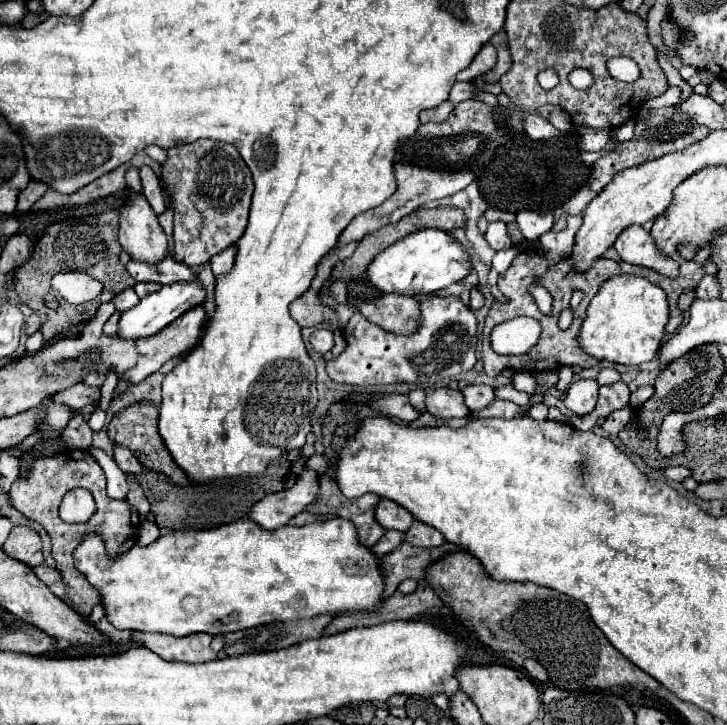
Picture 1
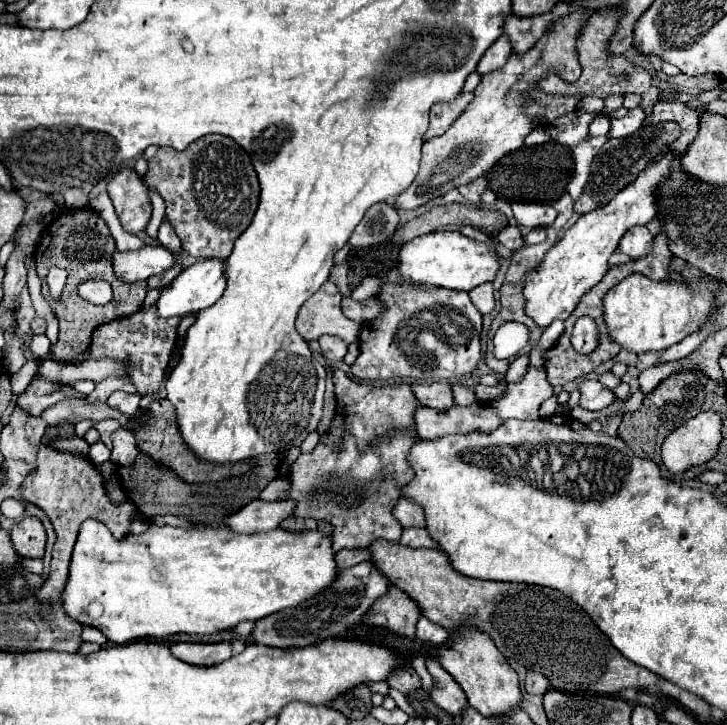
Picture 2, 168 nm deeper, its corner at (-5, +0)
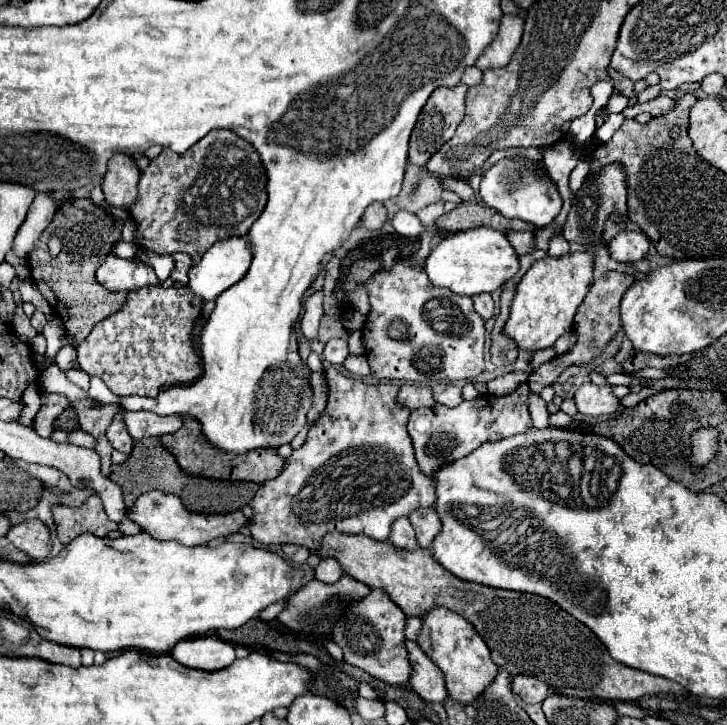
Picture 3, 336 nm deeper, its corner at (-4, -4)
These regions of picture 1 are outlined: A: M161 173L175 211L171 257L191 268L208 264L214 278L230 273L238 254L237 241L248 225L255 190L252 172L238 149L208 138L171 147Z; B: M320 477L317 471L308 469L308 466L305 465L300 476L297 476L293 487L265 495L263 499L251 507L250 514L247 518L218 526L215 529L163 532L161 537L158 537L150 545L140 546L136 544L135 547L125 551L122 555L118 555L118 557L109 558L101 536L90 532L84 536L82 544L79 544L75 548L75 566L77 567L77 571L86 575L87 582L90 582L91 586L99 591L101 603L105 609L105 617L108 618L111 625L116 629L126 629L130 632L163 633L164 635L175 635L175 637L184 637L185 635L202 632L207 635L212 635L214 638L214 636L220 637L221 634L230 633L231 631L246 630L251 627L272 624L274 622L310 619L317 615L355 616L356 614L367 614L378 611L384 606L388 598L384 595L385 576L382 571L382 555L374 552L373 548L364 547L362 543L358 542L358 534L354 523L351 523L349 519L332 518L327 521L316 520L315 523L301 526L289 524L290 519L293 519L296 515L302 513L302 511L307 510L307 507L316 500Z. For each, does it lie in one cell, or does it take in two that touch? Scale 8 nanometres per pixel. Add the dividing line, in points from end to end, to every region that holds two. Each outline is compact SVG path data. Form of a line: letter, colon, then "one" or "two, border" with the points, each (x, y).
A: two, border (236, 244), (230, 243), (224, 249), (217, 252), (208, 261), (208, 264)
B: two, border (248, 517), (260, 526), (269, 529), (288, 524)

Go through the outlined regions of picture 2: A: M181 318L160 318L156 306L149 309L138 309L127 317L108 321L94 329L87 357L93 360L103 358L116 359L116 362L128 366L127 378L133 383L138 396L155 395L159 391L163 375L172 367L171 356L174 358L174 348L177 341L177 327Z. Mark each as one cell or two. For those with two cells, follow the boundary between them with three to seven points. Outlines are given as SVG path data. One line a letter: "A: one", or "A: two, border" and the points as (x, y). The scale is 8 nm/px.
A: one

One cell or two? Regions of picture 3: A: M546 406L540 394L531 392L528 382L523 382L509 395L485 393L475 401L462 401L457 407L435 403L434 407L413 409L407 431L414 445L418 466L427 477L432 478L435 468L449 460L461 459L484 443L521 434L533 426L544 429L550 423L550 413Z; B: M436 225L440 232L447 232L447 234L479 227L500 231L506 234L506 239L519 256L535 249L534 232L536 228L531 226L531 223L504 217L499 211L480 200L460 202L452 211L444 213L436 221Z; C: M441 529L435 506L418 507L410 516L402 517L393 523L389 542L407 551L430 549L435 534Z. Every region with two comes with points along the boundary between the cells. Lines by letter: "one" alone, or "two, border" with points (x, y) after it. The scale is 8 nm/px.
A: two, border (531, 392), (528, 397), (528, 410), (533, 425)
B: two, border (533, 232), (530, 230), (510, 230), (505, 233)
C: two, border (408, 516), (407, 519), (420, 547)

